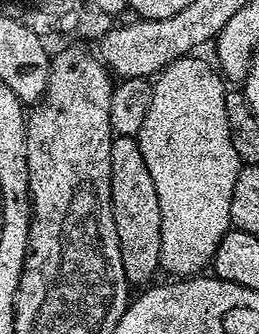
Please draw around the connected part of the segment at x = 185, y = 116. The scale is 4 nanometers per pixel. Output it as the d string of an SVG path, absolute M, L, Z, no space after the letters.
M191 55L176 59L157 74L152 103L137 136L162 212L161 268L182 279L201 274L213 262L222 236L230 232L232 187L240 168L228 131L228 89L219 70L210 65Z

